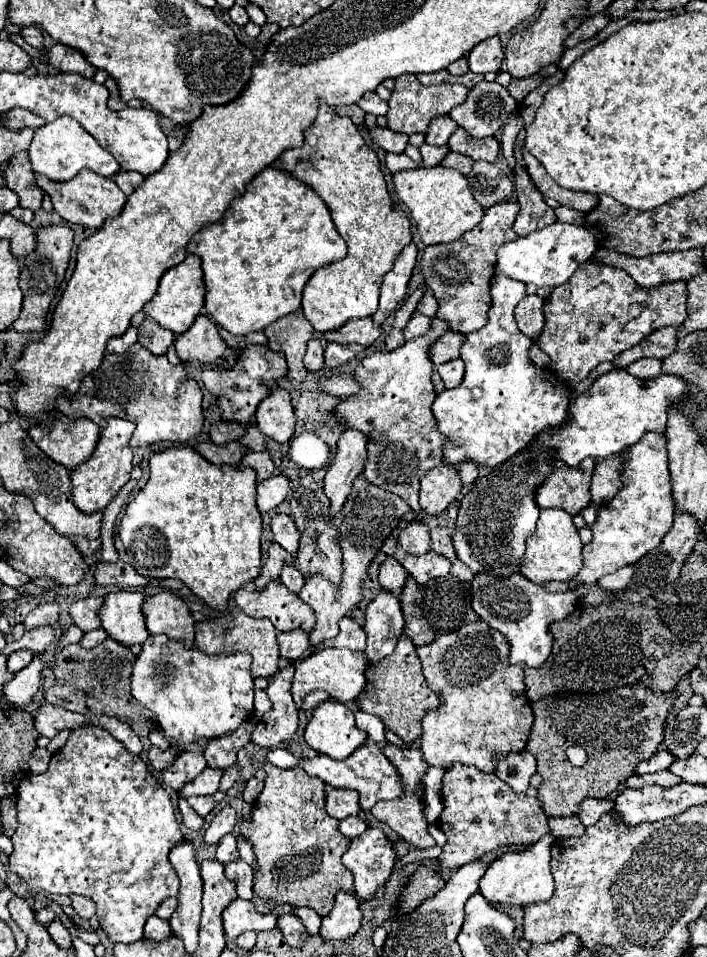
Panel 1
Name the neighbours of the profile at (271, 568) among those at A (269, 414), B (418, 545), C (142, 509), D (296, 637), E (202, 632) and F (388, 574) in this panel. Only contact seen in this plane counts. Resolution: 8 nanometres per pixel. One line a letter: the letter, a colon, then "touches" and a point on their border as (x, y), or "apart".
A: apart
B: apart
C: touches (258, 573)
D: apart
E: apart
F: apart

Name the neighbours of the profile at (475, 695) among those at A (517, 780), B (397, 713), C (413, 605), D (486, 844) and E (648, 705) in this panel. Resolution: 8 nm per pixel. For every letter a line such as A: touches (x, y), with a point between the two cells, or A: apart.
A: touches (504, 755)
B: touches (430, 688)
C: touches (447, 633)
D: touches (472, 766)
E: touches (531, 726)

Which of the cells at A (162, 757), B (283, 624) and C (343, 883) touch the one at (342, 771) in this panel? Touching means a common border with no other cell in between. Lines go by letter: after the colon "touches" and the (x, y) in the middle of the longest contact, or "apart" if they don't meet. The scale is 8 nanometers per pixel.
A: apart
B: apart
C: touches (299, 767)

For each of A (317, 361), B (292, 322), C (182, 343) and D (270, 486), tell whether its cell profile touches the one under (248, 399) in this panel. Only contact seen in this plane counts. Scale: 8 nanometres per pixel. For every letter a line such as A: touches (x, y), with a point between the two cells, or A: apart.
A: apart
B: touches (282, 354)
C: touches (218, 368)
D: apart

